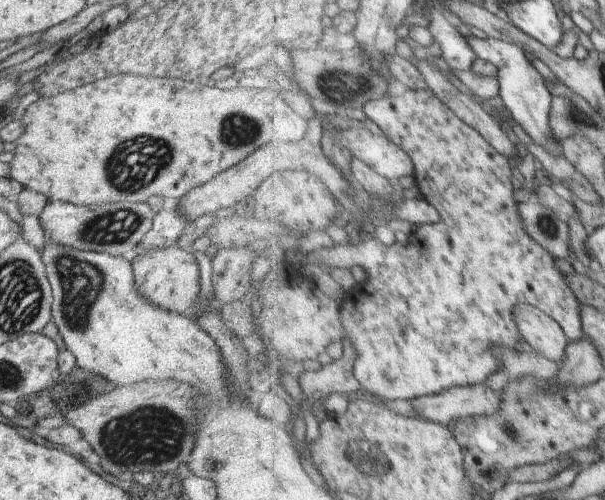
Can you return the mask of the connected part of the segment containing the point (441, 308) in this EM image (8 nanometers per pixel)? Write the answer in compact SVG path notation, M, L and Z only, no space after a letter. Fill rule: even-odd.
M407 90L402 96L384 96L379 100L371 100L366 102L363 108L366 117L381 128L384 136L389 136L389 140L394 144L397 144L399 148L403 148L411 160L413 160L413 168L415 168L414 182L419 188L423 198L433 204L437 208L437 212L441 214L441 222L435 223L417 223L415 229L408 236L409 240L405 244L396 242L391 246L385 246L373 238L371 235L364 237L364 241L357 244L335 244L331 248L324 248L319 252L319 258L323 258L327 263L337 265L338 267L349 268L353 266L359 266L365 270L367 280L363 286L355 287L351 294L349 294L349 300L357 304L357 308L351 312L343 312L343 316L351 316L351 320L345 320L347 328L357 322L359 326L359 332L345 332L346 337L353 342L355 350L357 350L357 360L354 365L354 376L357 381L362 385L365 390L373 395L378 395L383 399L389 400L411 400L426 395L437 394L439 392L445 392L449 388L461 387L461 386L473 386L475 384L484 383L488 376L493 376L495 372L499 372L503 368L501 360L495 356L493 352L493 346L509 346L509 348L516 348L519 344L519 350L523 343L519 343L519 340L525 341L525 338L521 336L520 325L517 323L516 308L522 304L531 305L539 308L551 316L554 320L560 322L560 326L565 330L568 340L570 342L581 342L584 336L583 324L581 324L580 306L581 303L573 295L571 288L567 286L565 282L565 274L559 270L557 266L557 257L553 256L552 252L547 252L541 244L537 244L531 236L527 235L523 224L521 224L521 218L517 205L519 202L515 202L513 198L513 184L511 184L511 160L504 154L500 154L475 130L471 128L469 124L465 124L457 114L453 113L451 108L448 108L432 90ZM359 296L365 296L369 302L375 302L377 306L373 306L373 312L381 314L383 316L383 310L389 310L391 312L391 324L389 320L385 320L385 326L383 326L383 318L379 318L377 324L367 324L367 310L363 310L365 306L361 306L359 302Z

